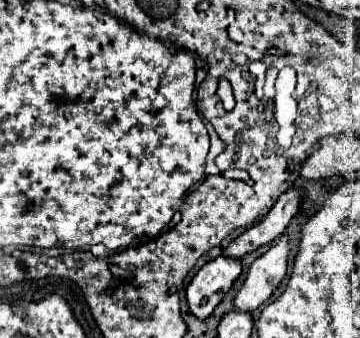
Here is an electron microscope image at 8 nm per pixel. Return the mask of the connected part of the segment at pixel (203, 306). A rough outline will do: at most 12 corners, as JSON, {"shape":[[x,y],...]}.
{"shape":[[218,256],[186,288],[190,314],[206,320],[232,288],[240,260]]}

